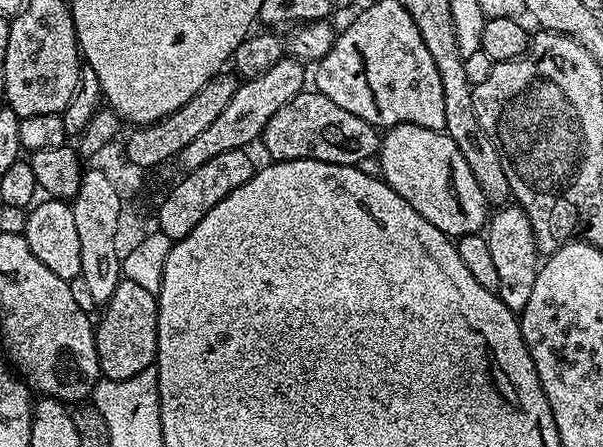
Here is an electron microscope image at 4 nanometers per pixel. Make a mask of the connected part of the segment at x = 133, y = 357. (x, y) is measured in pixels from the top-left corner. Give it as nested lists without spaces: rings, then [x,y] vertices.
[[[123,278],[116,286],[116,294],[112,294],[101,312],[94,337],[102,376],[107,380],[123,380],[140,374],[140,370],[148,370],[158,359],[157,295],[146,289],[145,283]]]

